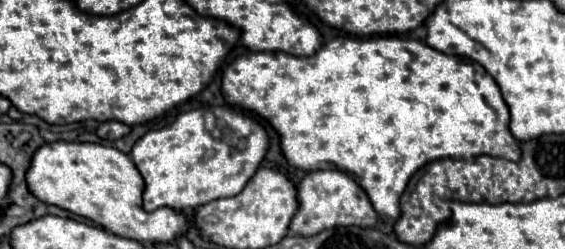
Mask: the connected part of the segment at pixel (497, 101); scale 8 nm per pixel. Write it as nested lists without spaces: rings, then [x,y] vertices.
[[[390,35],[368,37],[368,39],[336,37],[336,39],[326,41],[310,57],[294,57],[294,55],[286,55],[286,53],[244,53],[244,55],[236,57],[232,63],[228,63],[222,71],[222,97],[230,105],[238,105],[242,109],[254,111],[256,115],[264,117],[278,133],[282,155],[286,157],[286,161],[292,167],[302,169],[302,171],[312,171],[312,169],[328,169],[328,163],[332,163],[336,169],[350,173],[354,177],[354,181],[358,181],[358,185],[362,185],[362,189],[366,191],[366,195],[378,215],[392,217],[392,219],[398,219],[400,195],[404,193],[410,177],[430,161],[444,159],[444,157],[468,159],[468,157],[476,157],[476,155],[506,157],[510,161],[520,161],[520,147],[508,129],[508,121],[510,121],[508,105],[504,103],[496,81],[488,75],[488,71],[482,65],[478,65],[466,57],[454,57],[454,55],[440,53],[440,51],[428,47],[424,41],[400,39],[400,37],[390,37]]]

